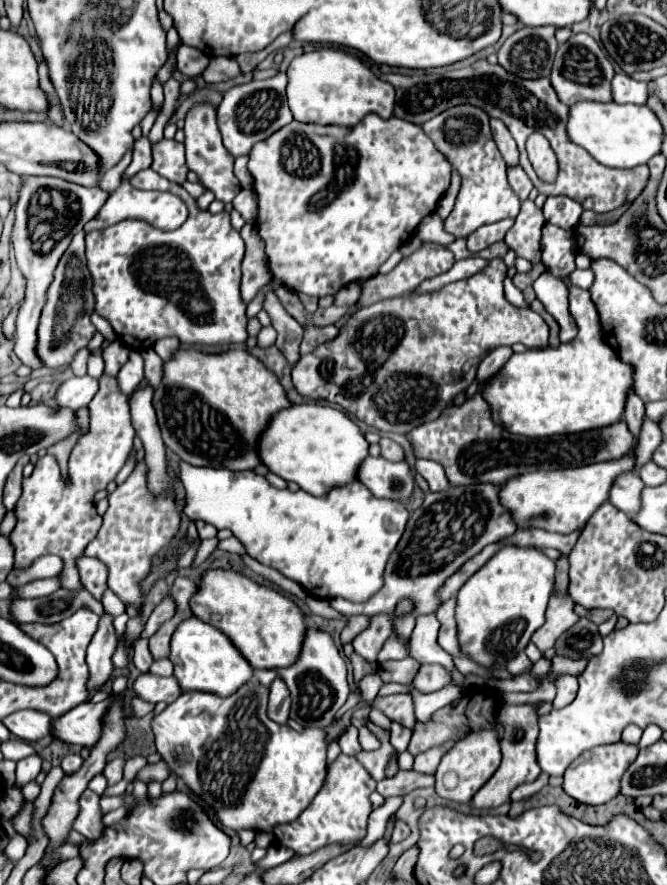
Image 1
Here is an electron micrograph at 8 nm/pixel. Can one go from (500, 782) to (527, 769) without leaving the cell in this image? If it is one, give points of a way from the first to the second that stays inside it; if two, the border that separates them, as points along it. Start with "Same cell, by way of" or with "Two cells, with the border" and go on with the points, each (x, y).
Same cell, by way of (516, 777)

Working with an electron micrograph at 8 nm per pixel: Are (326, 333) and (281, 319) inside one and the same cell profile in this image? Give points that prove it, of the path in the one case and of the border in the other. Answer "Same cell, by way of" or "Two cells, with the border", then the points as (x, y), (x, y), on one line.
Two cells, with the border (301, 355), (299, 349), (303, 340), (303, 327)

